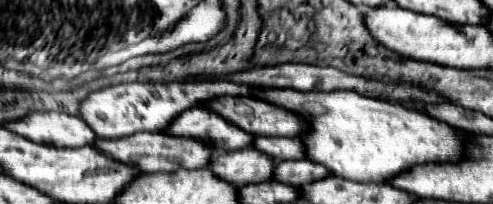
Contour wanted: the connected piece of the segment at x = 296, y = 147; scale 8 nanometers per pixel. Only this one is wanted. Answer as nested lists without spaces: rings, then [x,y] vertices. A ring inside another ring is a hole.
[[[259,137],[259,139],[253,139],[251,147],[269,155],[275,161],[305,159],[305,149],[303,149],[303,143],[301,143],[299,137],[293,137],[293,139],[289,139],[289,137],[279,137],[279,139]]]

